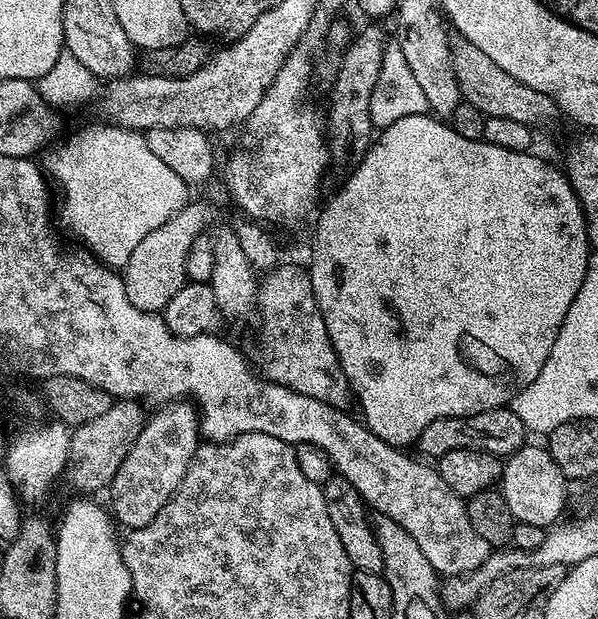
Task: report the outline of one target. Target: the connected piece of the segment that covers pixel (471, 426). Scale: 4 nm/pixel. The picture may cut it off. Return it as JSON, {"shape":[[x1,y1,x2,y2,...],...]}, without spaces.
{"shape":[[499,408,488,412,476,412,472,416,448,416,432,420,432,424,428,424,425,432,418,437,416,450,419,450,419,455,427,454,422,456,431,458,430,460,443,458,448,452,457,450,479,450,502,460,517,452,521,446,527,445,527,442,528,431,524,420,520,420,520,416,516,416,512,409]]}

